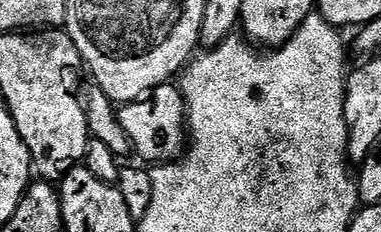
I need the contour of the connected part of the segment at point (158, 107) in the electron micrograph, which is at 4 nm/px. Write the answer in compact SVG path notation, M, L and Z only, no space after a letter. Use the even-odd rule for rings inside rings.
M176 85L158 86L139 102L124 103L118 109L119 122L133 144L136 157L146 158L149 164L168 164L180 159L187 150L187 111L185 97Z

